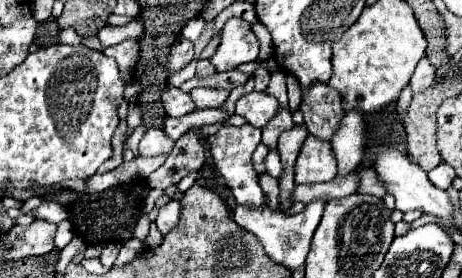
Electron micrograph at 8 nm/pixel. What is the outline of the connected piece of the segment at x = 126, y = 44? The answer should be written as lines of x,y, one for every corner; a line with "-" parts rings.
124,40
116,46
110,46
110,48
104,48
104,54
114,58
118,62
118,68
120,68
120,76
124,80
130,80
132,78
132,70
134,70
134,64
138,60
138,42
136,40

